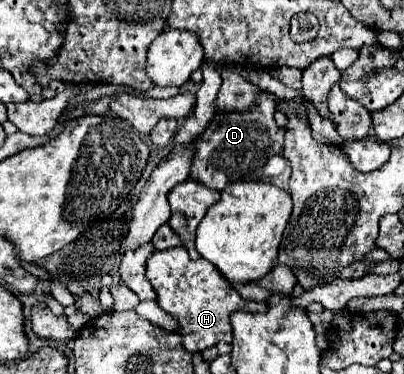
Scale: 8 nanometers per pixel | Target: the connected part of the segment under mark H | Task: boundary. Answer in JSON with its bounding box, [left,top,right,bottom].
[146,246,266,354]

